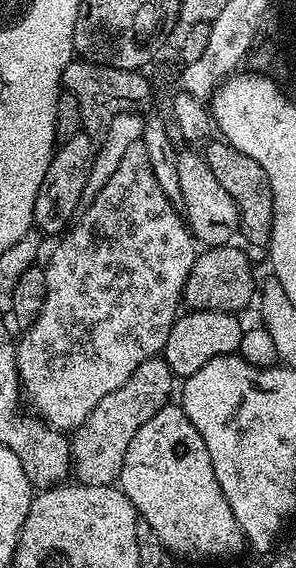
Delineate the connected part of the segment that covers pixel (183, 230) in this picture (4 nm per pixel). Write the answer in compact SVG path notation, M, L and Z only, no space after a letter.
M133 148L126 152L119 161L114 176L110 177L106 186L102 188L98 196L94 197L94 202L82 210L75 225L57 242L60 243L57 244L52 259L46 262L44 271L46 296L42 304L42 312L32 321L32 325L23 331L24 335L21 338L19 335L16 342L16 371L20 374L23 393L27 397L29 394L33 404L40 409L39 417L53 430L75 432L84 423L86 416L90 416L90 412L94 412L94 408L98 404L98 400L102 400L102 396L110 396L110 392L122 388L122 384L126 384L126 380L130 380L130 376L134 376L134 368L138 368L138 364L142 364L147 358L157 357L163 351L166 336L170 336L170 328L176 323L178 311L181 309L186 276L190 276L190 268L196 259L198 246L185 219L181 217L177 207L168 199L166 192L158 184L158 180L154 176L154 168L150 168L150 156L146 156L143 148Z

